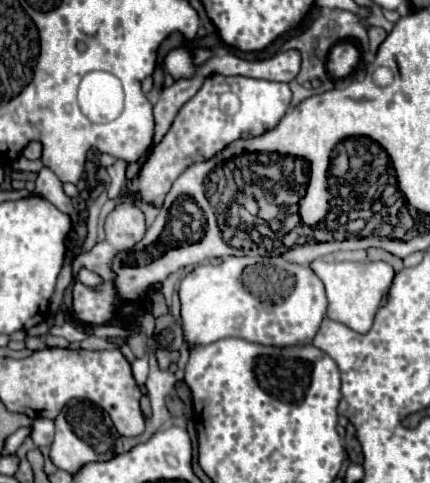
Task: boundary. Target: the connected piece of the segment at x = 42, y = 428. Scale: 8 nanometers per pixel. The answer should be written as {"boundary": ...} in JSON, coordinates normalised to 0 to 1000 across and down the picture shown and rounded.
{"boundary":[[[88,865],[88,870],[79,870],[74,886],[79,886],[74,911],[88,928],[102,928],[102,923],[121,919],[121,911],[126,911],[126,870]]]}

